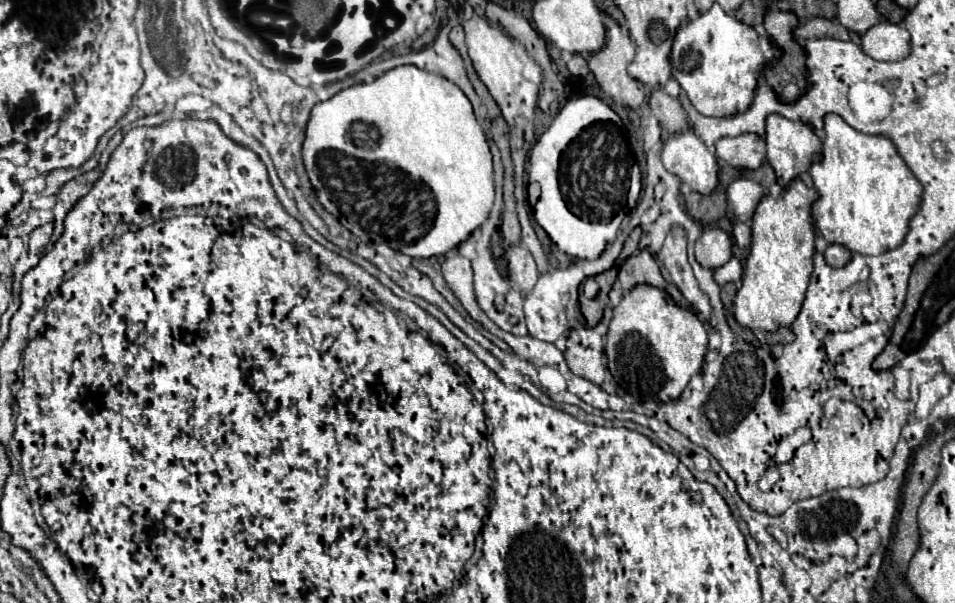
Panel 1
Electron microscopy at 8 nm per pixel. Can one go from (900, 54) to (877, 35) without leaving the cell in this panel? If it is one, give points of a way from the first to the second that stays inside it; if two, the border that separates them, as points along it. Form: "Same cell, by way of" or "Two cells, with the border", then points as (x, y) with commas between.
Same cell, by way of (898, 43)

